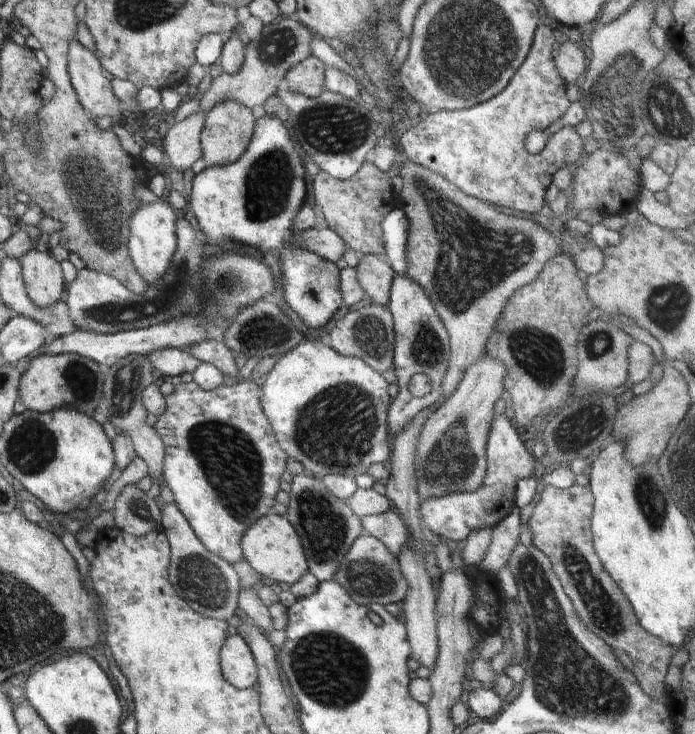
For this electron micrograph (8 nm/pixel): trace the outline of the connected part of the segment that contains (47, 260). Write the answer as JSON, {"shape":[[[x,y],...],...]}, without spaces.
{"shape":[[[31,248],[18,262],[22,266],[26,296],[32,304],[38,308],[48,308],[62,300],[66,281],[61,264],[49,252]]]}

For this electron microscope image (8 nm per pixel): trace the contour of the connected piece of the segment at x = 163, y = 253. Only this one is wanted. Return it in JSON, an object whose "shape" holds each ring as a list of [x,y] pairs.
{"shape":[[[167,202],[140,204],[130,218],[127,248],[132,263],[140,276],[150,284],[156,284],[168,270],[168,264],[176,252],[176,216]]]}

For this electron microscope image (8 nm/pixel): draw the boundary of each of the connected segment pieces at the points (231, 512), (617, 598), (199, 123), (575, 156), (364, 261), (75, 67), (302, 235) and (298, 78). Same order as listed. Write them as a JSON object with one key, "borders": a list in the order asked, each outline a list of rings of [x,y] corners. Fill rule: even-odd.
{"borders":[[[[251,378],[247,381],[242,380],[239,383],[234,384],[234,386],[224,386],[224,384],[220,384],[218,388],[212,388],[212,390],[203,390],[202,388],[199,388],[198,384],[194,381],[188,382],[188,384],[181,382],[175,386],[172,394],[165,396],[167,403],[166,412],[158,417],[156,424],[153,426],[164,444],[165,456],[162,476],[163,482],[166,483],[170,492],[174,495],[174,504],[177,506],[178,510],[182,512],[182,516],[184,516],[185,520],[188,520],[188,524],[190,524],[192,532],[196,534],[196,538],[200,540],[200,544],[202,544],[210,554],[218,556],[218,558],[222,558],[222,560],[226,560],[230,566],[233,566],[235,563],[238,564],[238,562],[241,562],[241,560],[244,559],[241,548],[241,539],[247,532],[248,528],[256,523],[256,520],[260,520],[262,516],[268,514],[276,502],[278,492],[281,490],[279,485],[280,482],[288,477],[286,473],[288,456],[286,456],[286,452],[282,452],[282,448],[280,448],[274,437],[272,426],[262,411],[260,392],[261,388],[256,385]]],[[[574,483],[566,489],[549,485],[540,494],[538,502],[526,525],[532,533],[532,546],[550,560],[552,572],[560,580],[562,590],[580,618],[584,628],[592,630],[600,642],[614,650],[616,658],[628,672],[632,672],[640,690],[652,700],[668,705],[669,694],[665,681],[668,664],[674,652],[668,644],[660,642],[644,628],[640,628],[634,610],[626,596],[612,578],[607,575],[593,546],[590,518],[593,512],[593,495],[590,486]]],[[[194,112],[182,122],[176,122],[168,130],[164,140],[164,150],[168,162],[179,172],[185,172],[202,158],[200,136],[204,127],[205,114]]],[[[550,26],[537,27],[524,63],[514,72],[508,86],[500,94],[480,104],[474,104],[474,108],[470,106],[459,110],[424,112],[418,124],[408,128],[400,137],[400,156],[442,174],[466,196],[494,207],[498,206],[500,210],[509,208],[512,211],[538,213],[543,207],[547,207],[545,194],[555,174],[566,166],[572,171],[588,150],[587,142],[580,138],[574,127],[560,124],[560,118],[564,116],[571,102],[566,95],[566,83],[556,71],[555,58],[552,55],[554,43],[555,37]],[[534,129],[547,129],[551,134],[549,143],[542,152],[529,154],[524,147],[524,141],[527,134]]],[[[366,254],[359,260],[355,267],[357,280],[360,287],[364,290],[366,296],[370,296],[375,305],[381,305],[385,307],[390,299],[390,286],[392,286],[392,280],[394,280],[394,270],[386,257],[380,255]]],[[[69,40],[69,44],[67,68],[78,102],[93,118],[99,119],[103,116],[109,116],[112,118],[113,124],[118,123],[123,116],[123,110],[118,98],[114,95],[111,81],[103,74],[104,70],[97,55],[90,52],[78,40]]],[[[329,227],[296,232],[292,242],[332,263],[343,258],[345,243]]],[[[308,56],[306,60],[294,64],[292,68],[288,68],[286,72],[286,84],[287,89],[292,92],[298,92],[298,94],[304,94],[304,98],[316,98],[325,91],[325,65],[316,57]]]]}

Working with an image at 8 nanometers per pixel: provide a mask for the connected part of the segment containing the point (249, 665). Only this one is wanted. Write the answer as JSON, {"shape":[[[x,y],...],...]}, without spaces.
{"shape":[[[236,633],[228,636],[220,650],[220,667],[224,680],[238,689],[257,687],[258,670],[248,644]]]}

